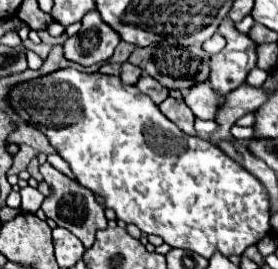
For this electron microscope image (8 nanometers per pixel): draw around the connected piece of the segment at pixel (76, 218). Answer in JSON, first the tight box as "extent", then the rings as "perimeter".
{"extent":[40,162,106,248],"perimeter":[[[50,162],[40,166],[40,174],[44,176],[44,182],[50,186],[50,196],[44,198],[42,202],[42,210],[48,218],[52,218],[58,226],[70,230],[74,236],[78,236],[86,248],[90,248],[94,244],[94,236],[96,230],[106,228],[106,216],[104,216],[104,208],[98,204],[96,196],[92,190],[80,186],[76,180],[68,178],[66,174],[62,174],[60,170],[56,170]]]}

